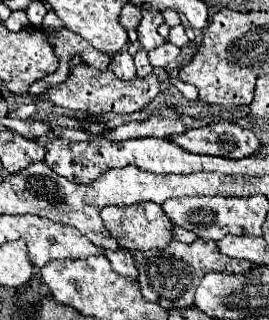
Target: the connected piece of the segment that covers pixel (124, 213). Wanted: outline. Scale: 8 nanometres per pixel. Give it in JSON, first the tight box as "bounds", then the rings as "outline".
{"bounds":[100,201,174,251],"outline":[[[144,201],[144,203],[136,203],[136,205],[124,205],[124,207],[104,207],[100,211],[100,217],[102,217],[106,229],[126,249],[140,249],[140,251],[164,249],[174,241],[174,235],[172,235],[174,223],[166,217],[162,207],[158,203],[152,203],[152,201]]]}

